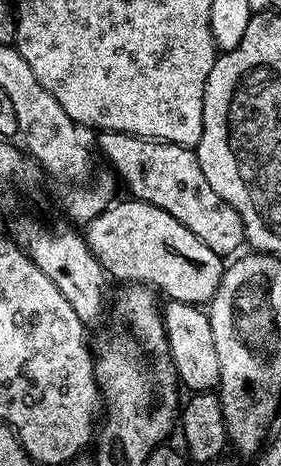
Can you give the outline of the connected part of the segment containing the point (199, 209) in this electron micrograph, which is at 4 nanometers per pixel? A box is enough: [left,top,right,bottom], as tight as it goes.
[99,131,245,258]

